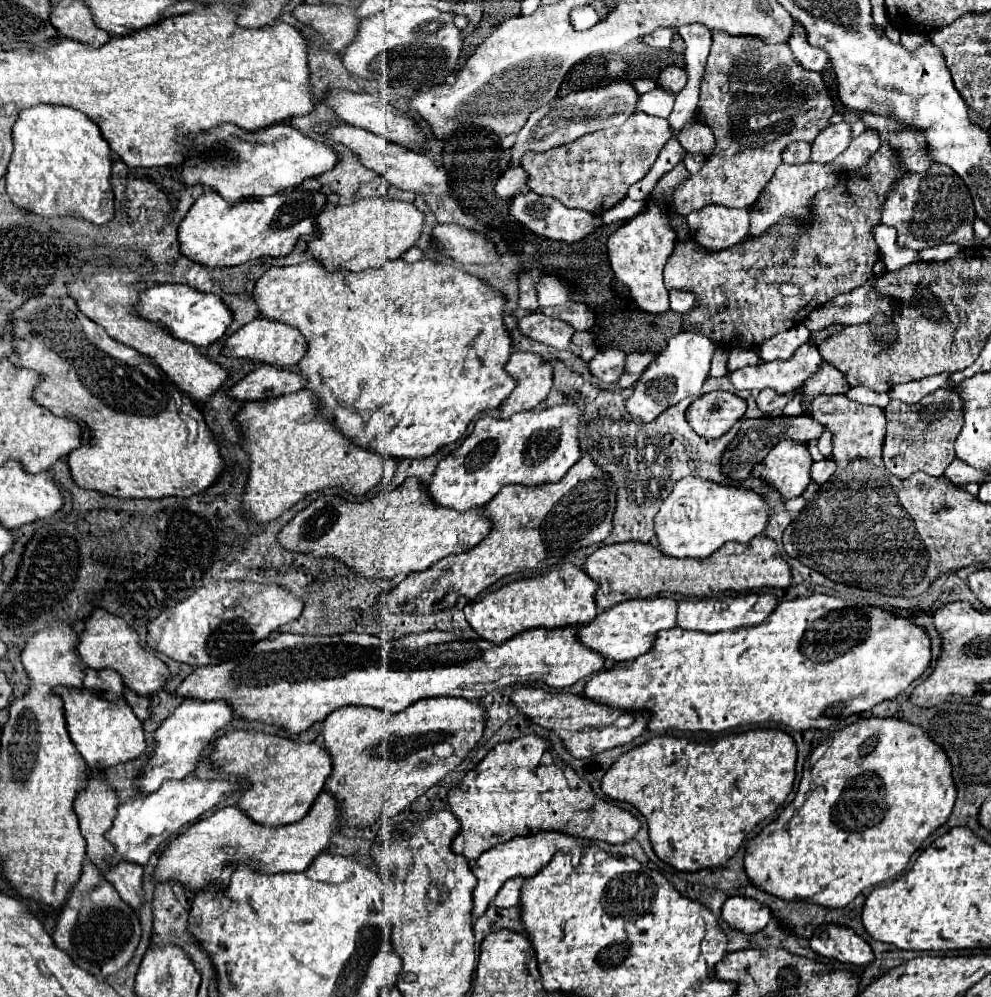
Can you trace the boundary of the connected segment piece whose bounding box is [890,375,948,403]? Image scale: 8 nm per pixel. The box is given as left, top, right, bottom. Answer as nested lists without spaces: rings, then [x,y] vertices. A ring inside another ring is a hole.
[[[934,375],[930,379],[918,379],[914,383],[904,383],[904,385],[890,389],[890,397],[904,401],[904,403],[918,403],[918,399],[922,399],[930,391],[944,387],[946,383],[948,383],[948,375]]]

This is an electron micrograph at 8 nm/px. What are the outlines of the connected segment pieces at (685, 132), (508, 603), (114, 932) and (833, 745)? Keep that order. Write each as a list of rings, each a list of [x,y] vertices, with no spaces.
[[[690,121],[682,127],[682,131],[678,133],[678,141],[682,143],[682,147],[688,153],[698,153],[698,155],[706,155],[710,153],[710,149],[714,149],[714,135],[710,133],[710,129],[700,123],[700,121]]]
[[[572,563],[562,565],[550,573],[542,573],[536,577],[520,579],[514,583],[504,585],[502,589],[484,595],[480,601],[470,601],[464,607],[466,621],[470,627],[490,643],[504,643],[516,633],[546,627],[546,629],[560,629],[560,627],[582,627],[598,615],[596,609],[596,595],[598,583],[594,583],[582,569]]]
[[[86,863],[80,881],[58,915],[52,939],[80,969],[98,979],[106,979],[132,959],[140,941],[140,921],[136,911],[128,903],[122,903],[118,891],[100,875],[100,871],[92,863]]]
[[[860,719],[854,725],[848,725],[836,733],[832,733],[832,737],[828,741],[828,749],[822,759],[818,759],[816,763],[804,763],[802,781],[800,781],[794,801],[788,807],[784,807],[784,811],[772,823],[768,823],[756,837],[752,837],[746,843],[744,871],[756,889],[762,889],[778,899],[808,901],[808,903],[814,903],[820,907],[846,907],[866,887],[874,887],[884,881],[900,877],[904,873],[904,869],[908,867],[910,857],[922,847],[922,843],[940,825],[944,825],[948,821],[954,801],[956,801],[956,787],[952,781],[950,761],[946,759],[946,755],[942,755],[940,747],[934,747],[934,743],[930,743],[930,737],[922,731],[922,727],[914,727],[912,723],[906,723],[900,719]]]

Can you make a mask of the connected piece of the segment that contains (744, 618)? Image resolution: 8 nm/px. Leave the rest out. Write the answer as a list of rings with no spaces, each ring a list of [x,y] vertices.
[[[748,593],[748,595],[724,595],[724,597],[712,597],[712,599],[690,599],[678,603],[678,615],[676,625],[682,629],[694,629],[704,633],[718,633],[726,629],[738,629],[738,627],[750,627],[762,623],[778,605],[774,595],[766,593]]]

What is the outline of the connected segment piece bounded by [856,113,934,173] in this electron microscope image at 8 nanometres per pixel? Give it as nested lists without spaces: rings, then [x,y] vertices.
[[[860,113],[856,117],[866,125],[866,129],[872,129],[878,133],[882,145],[888,145],[896,151],[900,165],[906,171],[918,173],[934,163],[926,155],[926,141],[922,139],[922,135],[918,135],[918,131],[908,129],[908,127],[906,129],[894,127],[894,123],[890,123],[890,119],[882,119],[880,115]]]

